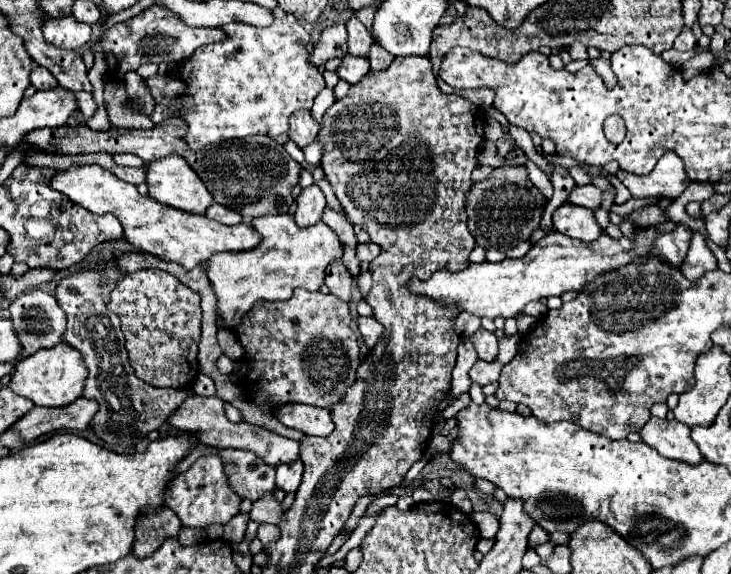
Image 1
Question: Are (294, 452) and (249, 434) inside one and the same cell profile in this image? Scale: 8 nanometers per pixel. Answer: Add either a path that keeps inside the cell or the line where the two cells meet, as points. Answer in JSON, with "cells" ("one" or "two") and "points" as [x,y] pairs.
{"cells":"one","points":[[257,439]]}

